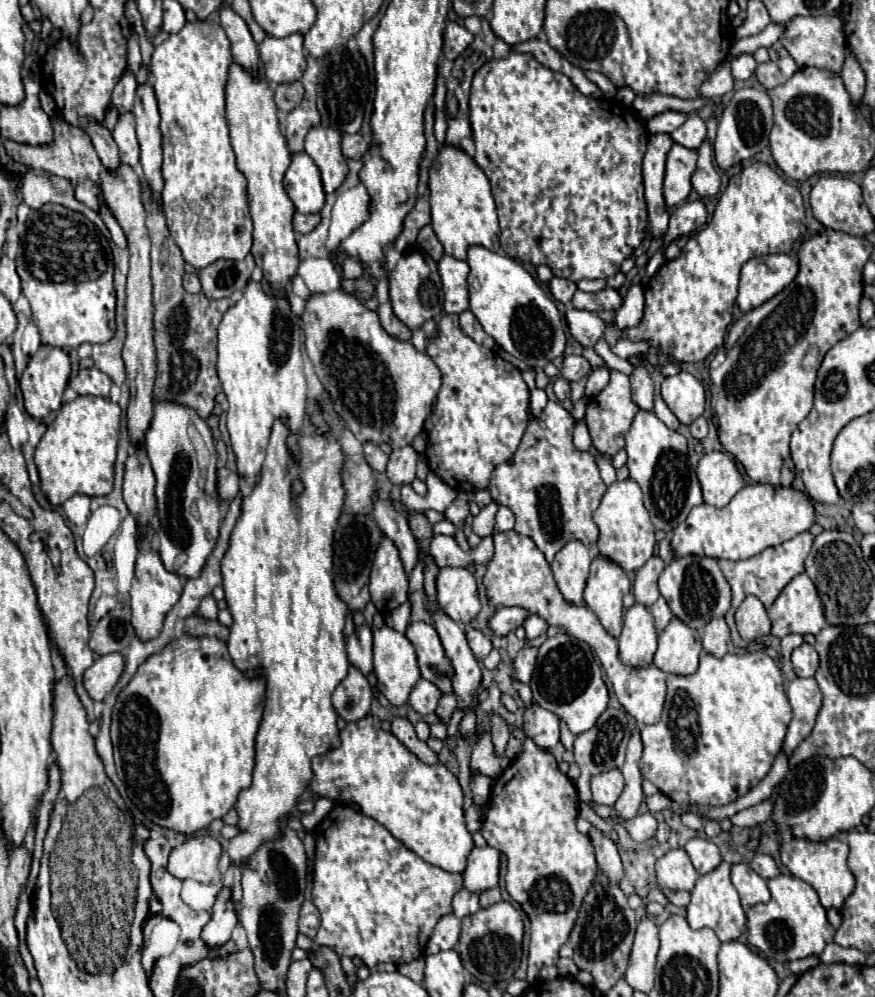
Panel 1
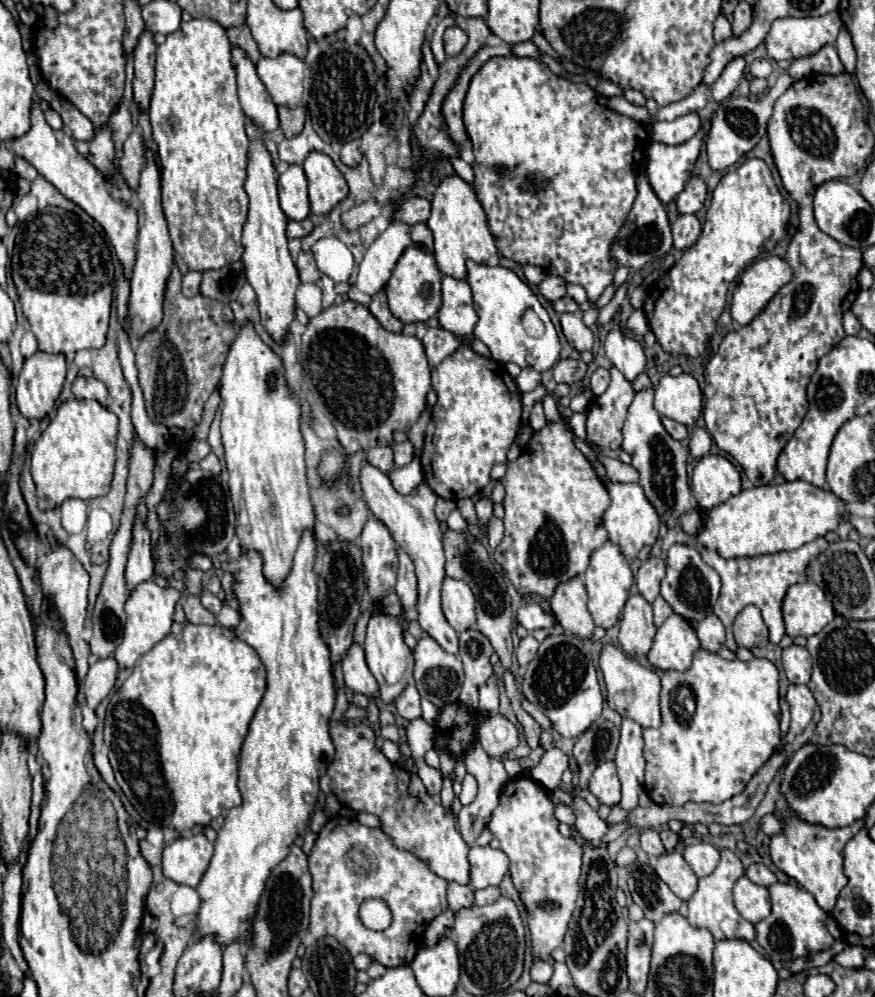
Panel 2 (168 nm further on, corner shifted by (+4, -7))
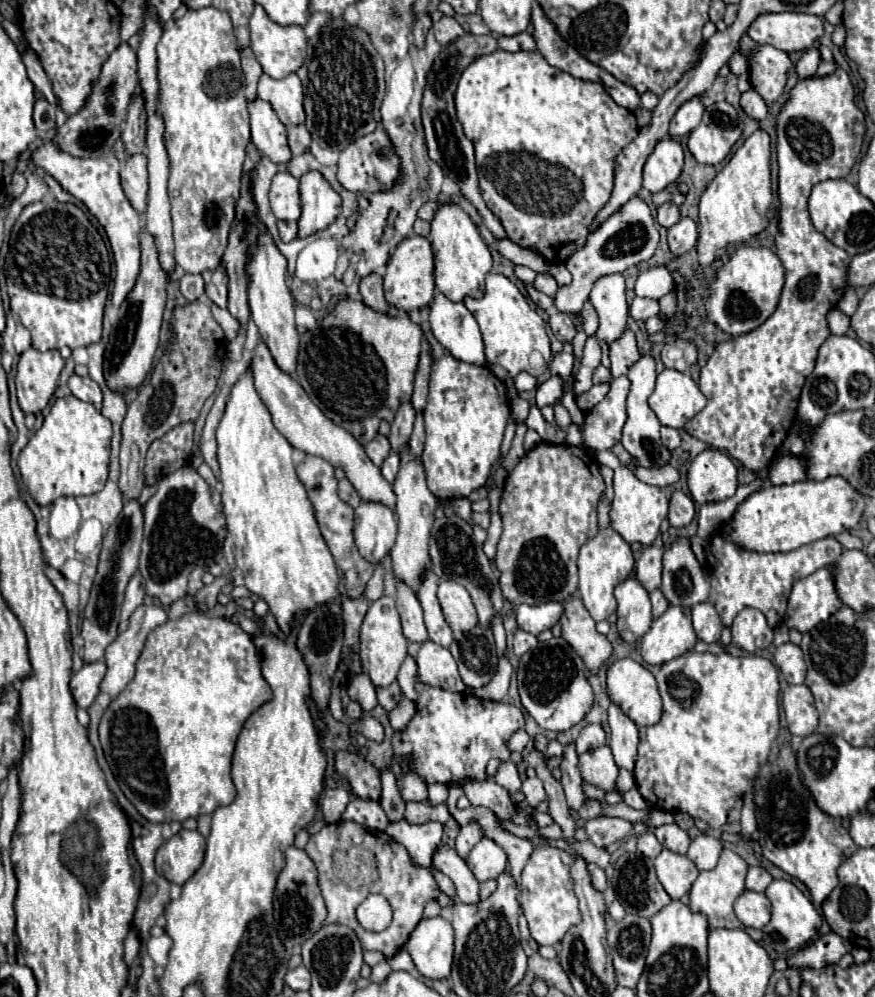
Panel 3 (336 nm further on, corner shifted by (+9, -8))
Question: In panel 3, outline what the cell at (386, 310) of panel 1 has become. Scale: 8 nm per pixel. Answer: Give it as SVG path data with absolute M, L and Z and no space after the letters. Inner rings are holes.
M369 274L359 282L359 294L367 306L377 312L387 312L389 304L383 296L383 278L379 274Z

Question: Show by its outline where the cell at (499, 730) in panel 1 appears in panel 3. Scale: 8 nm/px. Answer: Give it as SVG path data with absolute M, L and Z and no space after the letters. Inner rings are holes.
M471 822L467 826L461 826L459 830L459 836L457 836L457 844L455 844L455 850L457 854L465 860L467 854L473 850L473 846L483 838L483 832L479 828L477 822Z

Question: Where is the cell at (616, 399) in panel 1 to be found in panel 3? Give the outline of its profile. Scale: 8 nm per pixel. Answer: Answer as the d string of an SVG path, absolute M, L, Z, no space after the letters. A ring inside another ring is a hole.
M613 378L607 396L587 414L583 446L595 452L611 450L621 440L621 428L627 420L625 398L629 392L629 378Z

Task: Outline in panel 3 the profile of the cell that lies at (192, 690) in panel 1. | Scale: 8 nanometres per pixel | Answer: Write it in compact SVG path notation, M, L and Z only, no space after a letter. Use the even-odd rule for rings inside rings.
M189 612L183 614L179 620L167 620L163 626L157 626L147 634L147 642L143 646L143 652L137 660L137 672L135 678L127 684L127 688L119 694L119 698L109 704L109 708L103 714L103 720L99 724L99 738L101 746L105 752L105 758L109 762L111 772L115 774L119 788L127 796L127 800L139 810L141 816L145 816L149 822L183 822L187 818L197 818L201 814L213 814L215 808L227 806L235 800L235 786L231 780L231 758L233 758L233 748L237 742L237 736L243 728L243 722L265 702L271 700L271 686L261 674L261 664L257 656L257 648L253 644L253 638L239 626L233 624L227 618L207 618L201 612Z

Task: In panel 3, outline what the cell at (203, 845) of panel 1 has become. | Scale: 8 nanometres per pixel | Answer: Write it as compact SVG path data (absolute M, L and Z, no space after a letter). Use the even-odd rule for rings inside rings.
M181 830L157 850L155 868L169 882L183 886L201 866L203 856L205 838L197 830Z

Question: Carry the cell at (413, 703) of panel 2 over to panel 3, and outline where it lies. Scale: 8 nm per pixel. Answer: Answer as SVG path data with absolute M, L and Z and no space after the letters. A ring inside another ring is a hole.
M393 682L391 686L385 686L385 688L377 688L377 700L385 710L393 710L397 706L399 696L401 696L401 688L397 682Z

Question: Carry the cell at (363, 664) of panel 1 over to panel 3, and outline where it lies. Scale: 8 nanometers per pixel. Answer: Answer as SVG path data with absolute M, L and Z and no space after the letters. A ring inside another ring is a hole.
M359 674L353 676L347 684L347 694L351 700L357 700L363 708L363 712L371 712L377 706L377 696L375 696L375 688L369 680L367 674Z

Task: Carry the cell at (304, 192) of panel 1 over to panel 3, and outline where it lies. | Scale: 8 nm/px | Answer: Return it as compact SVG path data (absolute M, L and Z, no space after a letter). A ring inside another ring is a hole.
M281 170L275 174L269 190L269 200L277 220L299 220L299 180L293 178L289 172Z

